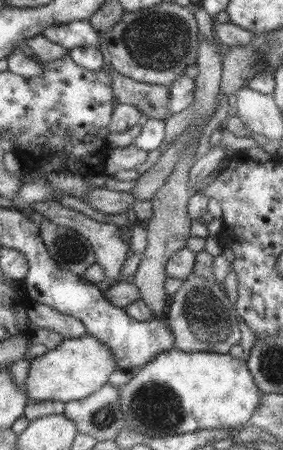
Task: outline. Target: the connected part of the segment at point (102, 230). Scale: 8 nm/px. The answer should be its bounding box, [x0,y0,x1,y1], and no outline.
[28,199,129,285]

